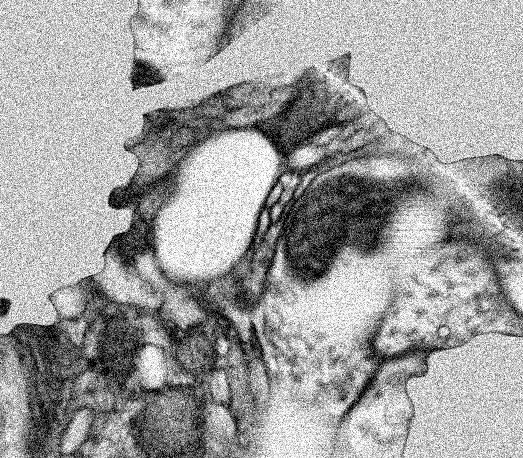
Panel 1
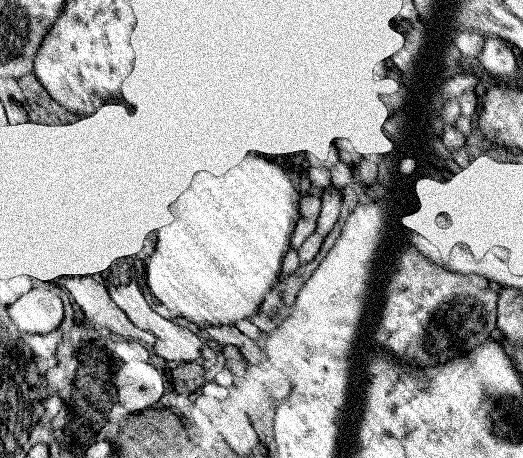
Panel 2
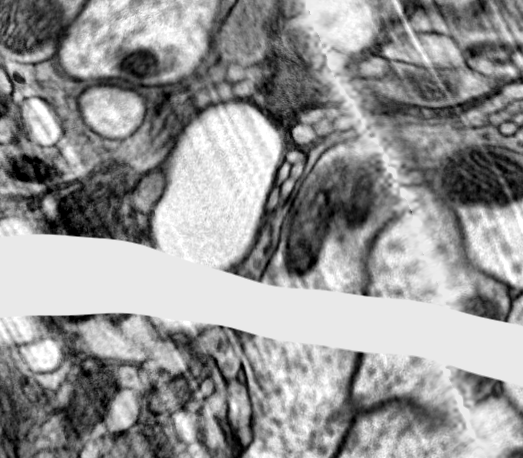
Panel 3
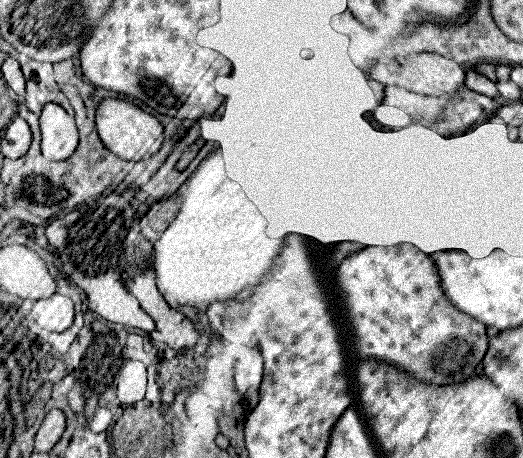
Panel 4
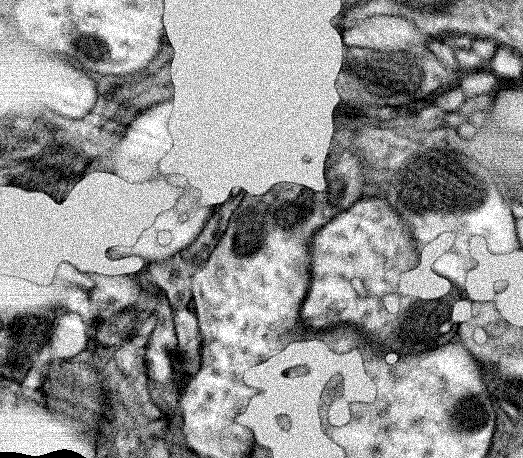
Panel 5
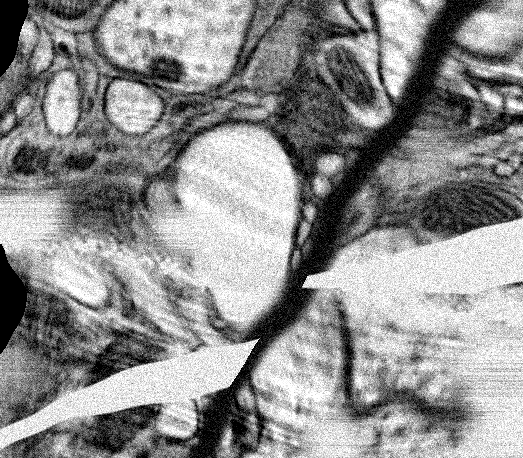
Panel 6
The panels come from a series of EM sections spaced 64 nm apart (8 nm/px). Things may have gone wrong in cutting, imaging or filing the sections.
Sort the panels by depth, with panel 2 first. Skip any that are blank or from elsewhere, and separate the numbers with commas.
2, 6, 5, 3, 4, 1

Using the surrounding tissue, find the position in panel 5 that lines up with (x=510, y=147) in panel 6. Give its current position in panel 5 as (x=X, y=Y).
(x=469, y=104)

